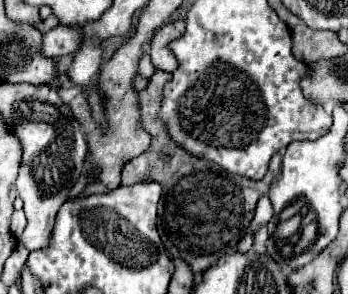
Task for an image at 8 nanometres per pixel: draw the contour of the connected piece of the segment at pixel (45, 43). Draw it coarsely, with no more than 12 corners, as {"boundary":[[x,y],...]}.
{"boundary":[[56,26],[42,34],[40,54],[46,58],[72,54],[80,30]]}

